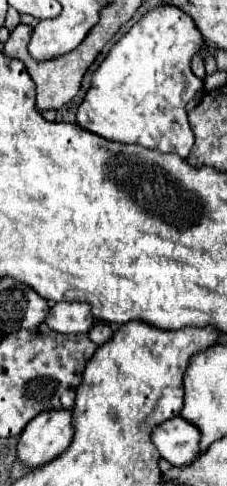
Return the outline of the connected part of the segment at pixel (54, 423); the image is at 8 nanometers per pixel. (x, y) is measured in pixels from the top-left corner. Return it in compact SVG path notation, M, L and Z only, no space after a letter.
M48 410L40 412L36 420L28 422L18 442L18 458L38 468L56 456L60 456L74 438L72 410Z

